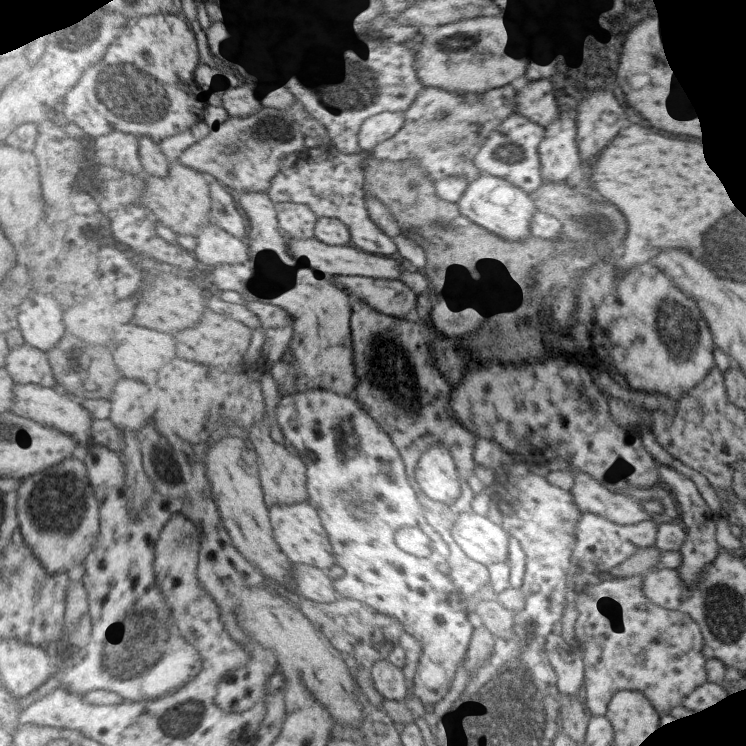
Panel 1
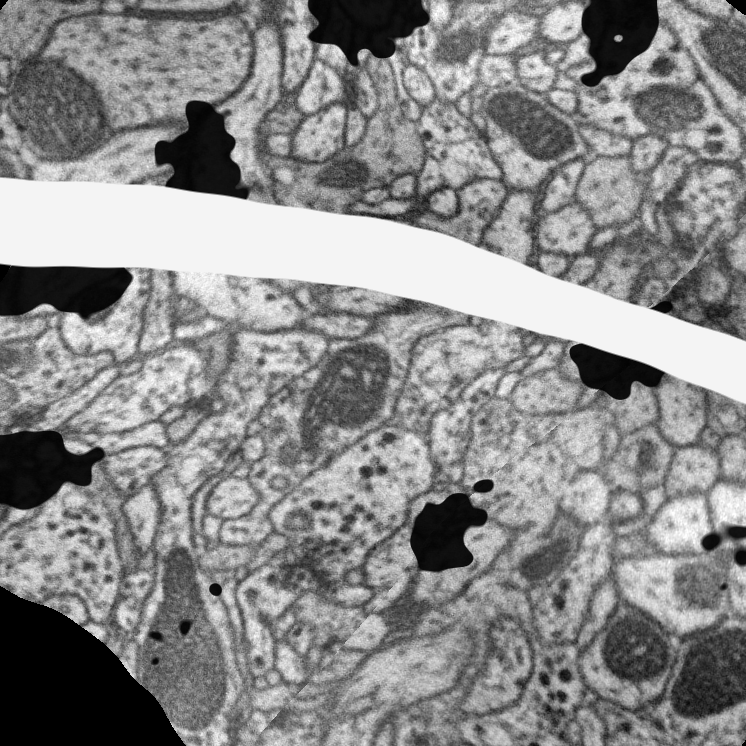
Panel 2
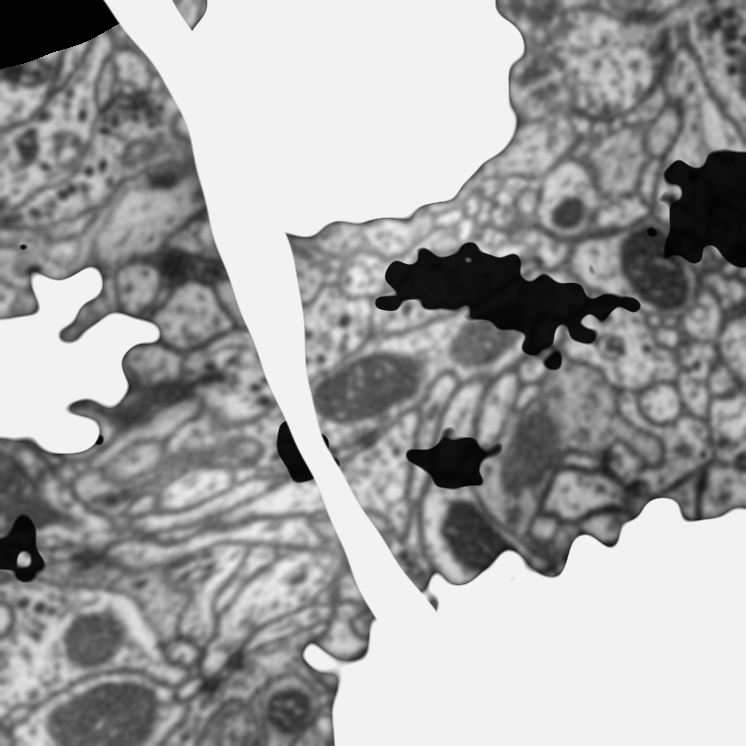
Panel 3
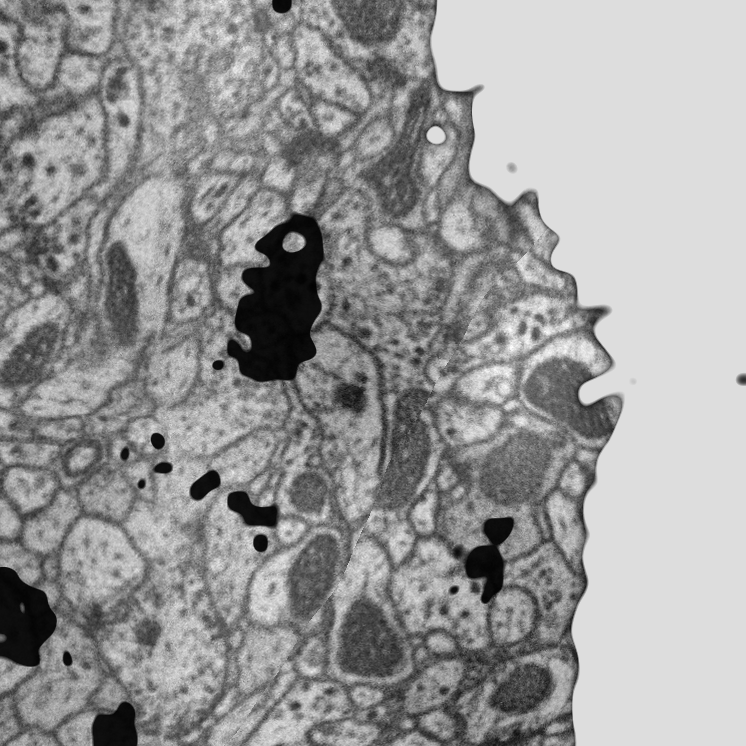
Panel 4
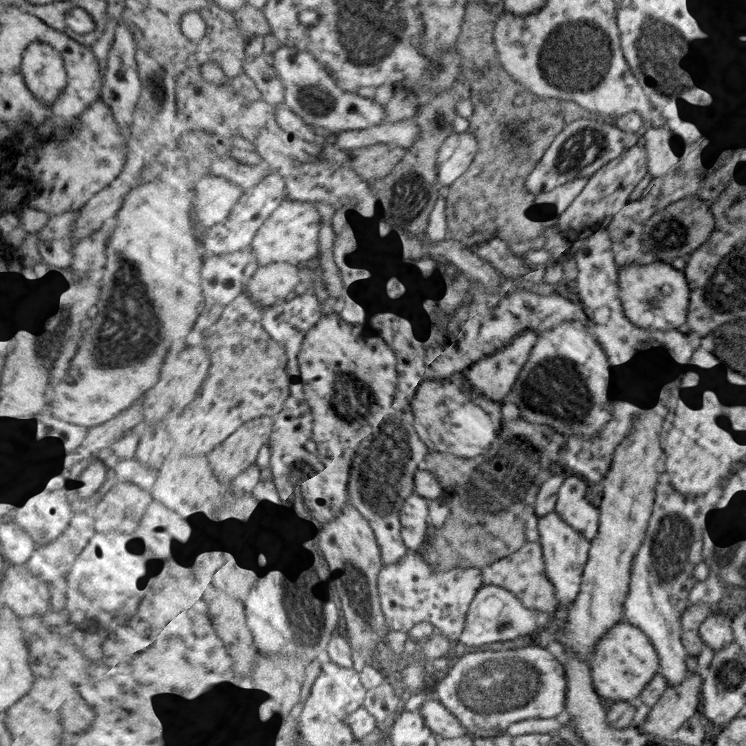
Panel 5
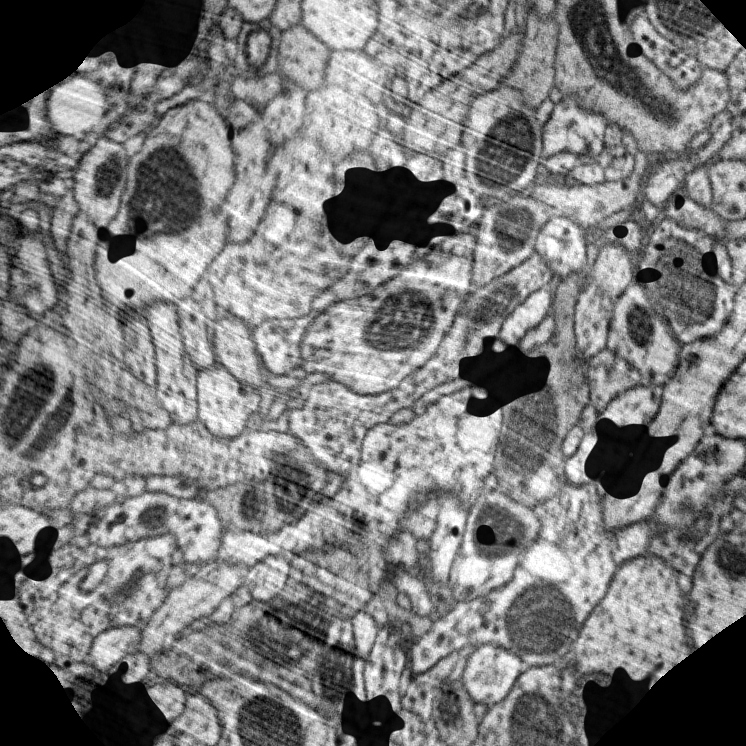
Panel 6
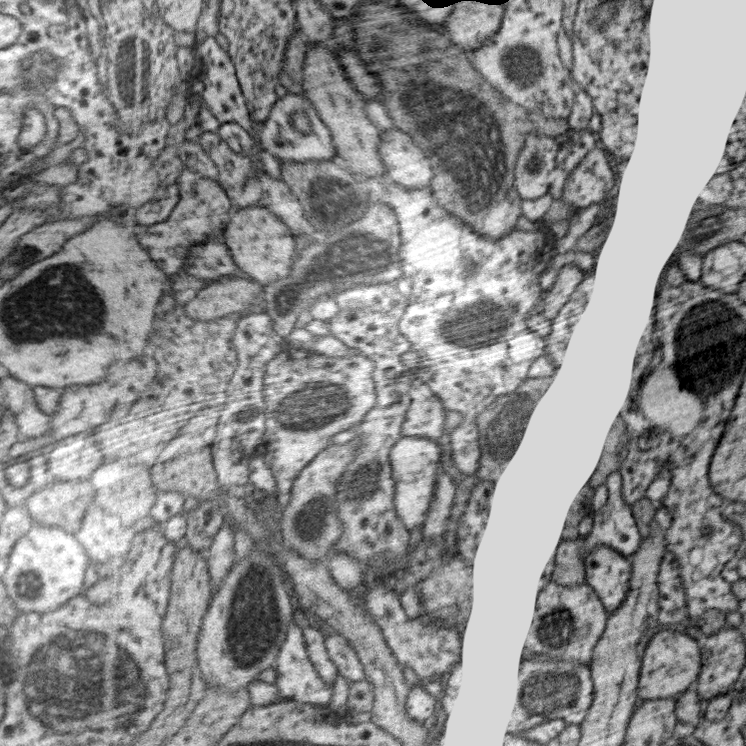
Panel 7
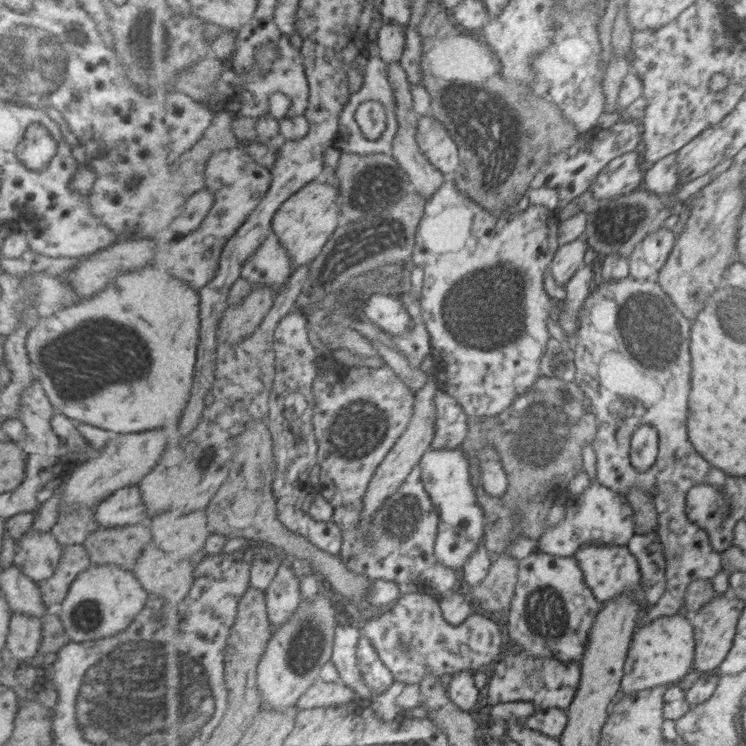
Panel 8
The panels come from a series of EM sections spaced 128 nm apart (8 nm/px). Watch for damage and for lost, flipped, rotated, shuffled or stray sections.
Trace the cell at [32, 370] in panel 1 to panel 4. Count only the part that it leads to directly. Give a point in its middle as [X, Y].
[42, 533]

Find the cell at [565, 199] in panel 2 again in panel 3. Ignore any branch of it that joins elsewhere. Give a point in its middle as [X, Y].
[624, 213]

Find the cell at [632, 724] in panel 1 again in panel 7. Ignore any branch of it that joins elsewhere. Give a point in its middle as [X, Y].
[479, 15]

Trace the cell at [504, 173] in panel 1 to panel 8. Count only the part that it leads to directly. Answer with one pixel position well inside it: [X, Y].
[602, 515]

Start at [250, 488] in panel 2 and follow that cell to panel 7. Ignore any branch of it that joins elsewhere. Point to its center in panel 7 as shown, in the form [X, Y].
[409, 168]

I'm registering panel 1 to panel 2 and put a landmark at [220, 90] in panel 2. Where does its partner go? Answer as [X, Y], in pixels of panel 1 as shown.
[625, 191]

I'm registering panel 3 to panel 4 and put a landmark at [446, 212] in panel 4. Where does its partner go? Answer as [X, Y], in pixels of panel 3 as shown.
[262, 480]

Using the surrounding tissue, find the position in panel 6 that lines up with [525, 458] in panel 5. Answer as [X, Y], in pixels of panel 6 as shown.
[527, 449]

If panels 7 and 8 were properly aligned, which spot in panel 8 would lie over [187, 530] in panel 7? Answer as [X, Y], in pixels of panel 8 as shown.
[246, 561]

